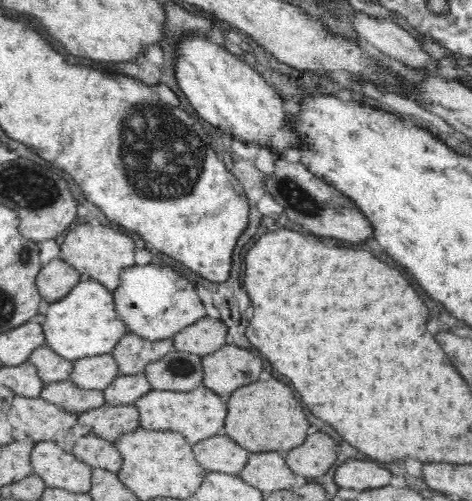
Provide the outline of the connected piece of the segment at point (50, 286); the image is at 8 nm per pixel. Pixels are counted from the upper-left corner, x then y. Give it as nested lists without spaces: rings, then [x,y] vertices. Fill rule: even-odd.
[[[60,257],[54,258],[42,267],[36,277],[40,296],[52,304],[64,299],[80,282],[80,273],[68,266]]]

